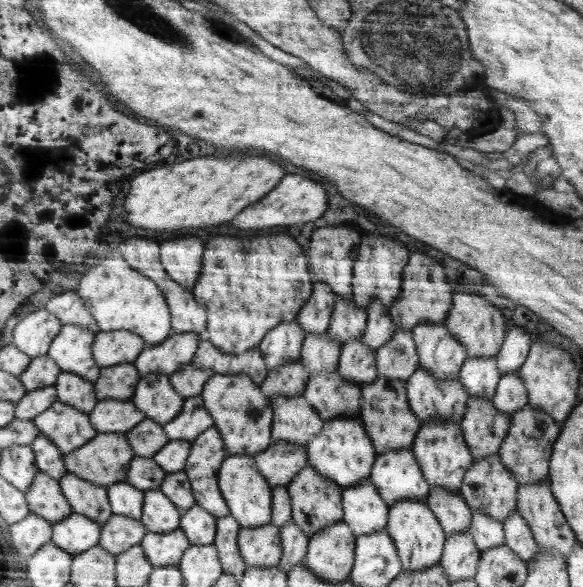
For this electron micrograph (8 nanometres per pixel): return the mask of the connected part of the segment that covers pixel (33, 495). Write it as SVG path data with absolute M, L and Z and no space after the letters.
M44 471L36 477L35 484L27 495L31 511L48 518L48 521L54 524L66 520L74 512L67 496L63 493L60 481Z

